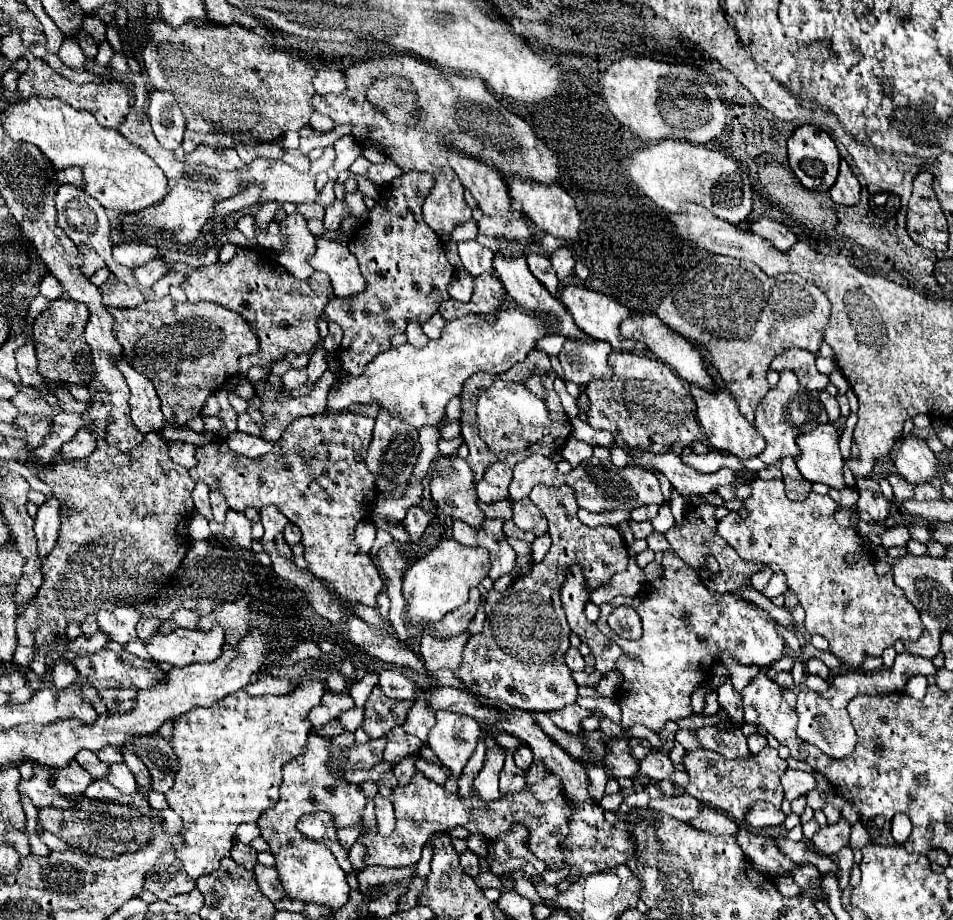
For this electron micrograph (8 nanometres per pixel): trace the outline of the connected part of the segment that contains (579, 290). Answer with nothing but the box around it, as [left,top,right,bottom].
[560,286,648,354]

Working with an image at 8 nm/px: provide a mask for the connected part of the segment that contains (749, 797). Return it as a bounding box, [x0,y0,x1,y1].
[682,746,788,824]

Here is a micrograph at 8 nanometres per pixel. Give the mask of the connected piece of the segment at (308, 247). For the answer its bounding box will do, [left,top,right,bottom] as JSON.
[278,212,316,278]

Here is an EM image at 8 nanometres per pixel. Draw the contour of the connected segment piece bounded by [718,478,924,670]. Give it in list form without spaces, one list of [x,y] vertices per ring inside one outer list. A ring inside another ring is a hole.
[[[752,478],[752,496],[744,500],[744,506],[748,510],[746,518],[740,518],[736,512],[730,512],[726,518],[718,522],[718,536],[722,536],[742,560],[748,562],[776,562],[782,572],[788,576],[788,588],[798,594],[798,600],[802,608],[806,610],[804,630],[814,636],[820,634],[830,642],[832,654],[836,654],[846,668],[860,668],[866,654],[870,656],[882,656],[882,650],[888,646],[894,646],[896,640],[918,640],[922,636],[922,620],[918,610],[908,602],[904,596],[904,590],[894,586],[892,574],[876,576],[874,574],[874,558],[862,556],[858,552],[858,532],[854,530],[854,524],[858,522],[858,516],[852,514],[852,526],[848,530],[840,528],[834,520],[834,514],[840,510],[840,506],[830,496],[820,496],[818,492],[810,492],[810,496],[804,502],[792,502],[788,500],[784,492],[782,480],[760,480]],[[856,554],[858,560],[848,566],[846,556]]]

